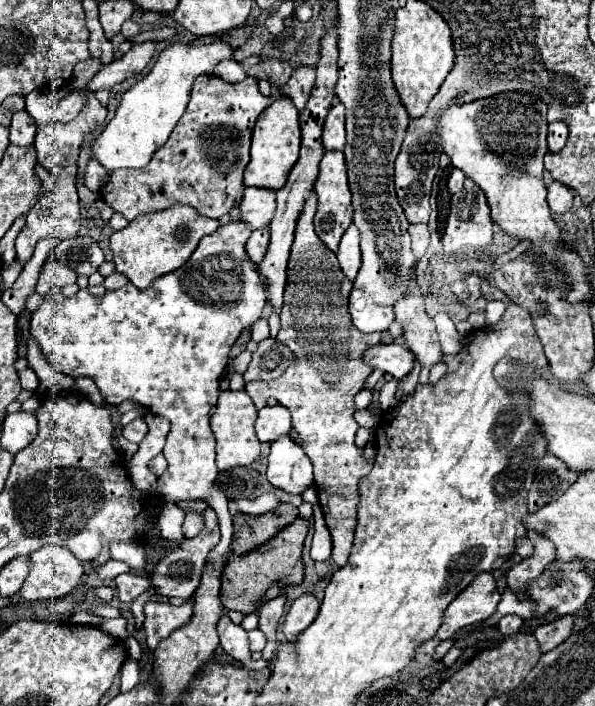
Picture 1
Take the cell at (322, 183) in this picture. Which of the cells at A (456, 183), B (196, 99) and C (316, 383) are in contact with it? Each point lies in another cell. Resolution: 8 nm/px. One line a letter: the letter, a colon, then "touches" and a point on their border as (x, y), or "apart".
A: apart
B: apart
C: touches (314, 227)

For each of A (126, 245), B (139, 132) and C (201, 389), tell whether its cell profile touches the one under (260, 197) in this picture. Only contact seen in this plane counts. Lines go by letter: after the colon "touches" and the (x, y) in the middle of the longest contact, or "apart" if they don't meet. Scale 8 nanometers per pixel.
A: apart
B: apart
C: touches (248, 224)

